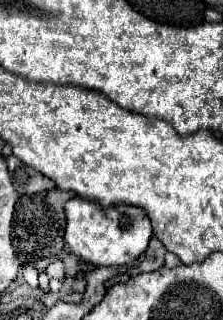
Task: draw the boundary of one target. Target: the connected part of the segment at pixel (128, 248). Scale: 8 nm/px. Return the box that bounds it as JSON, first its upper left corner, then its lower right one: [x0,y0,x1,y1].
[65,197,151,267]

